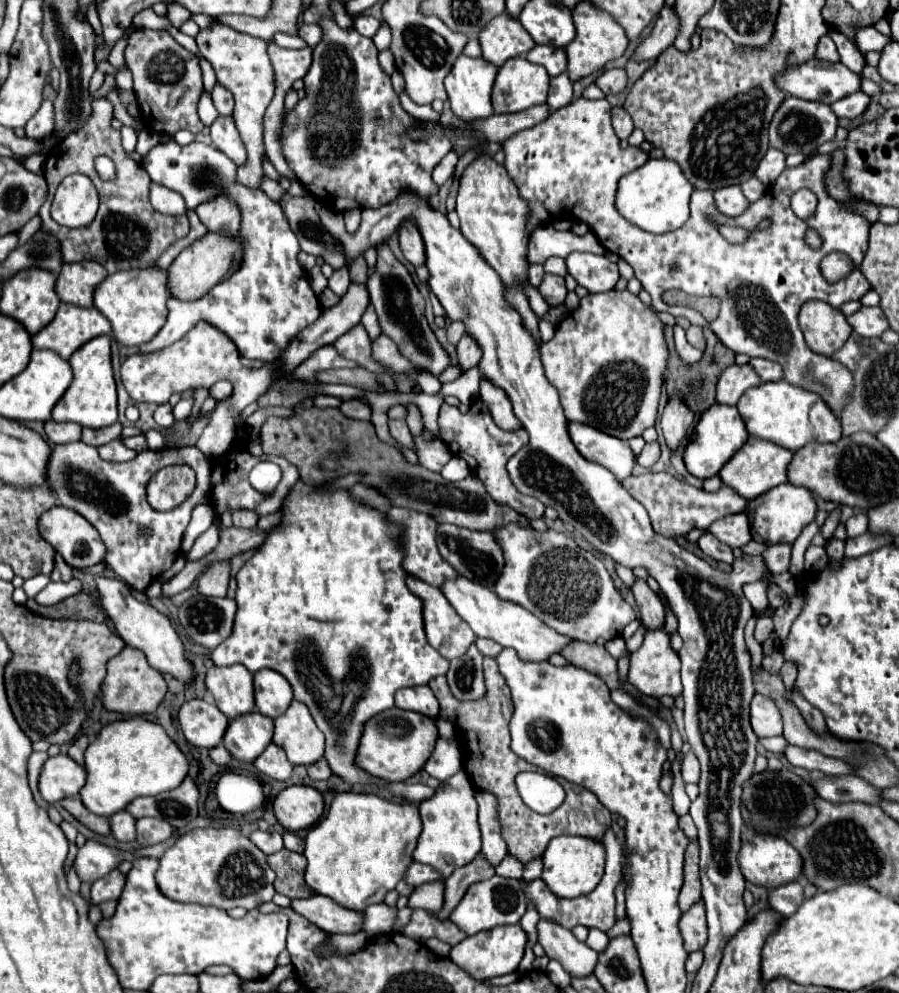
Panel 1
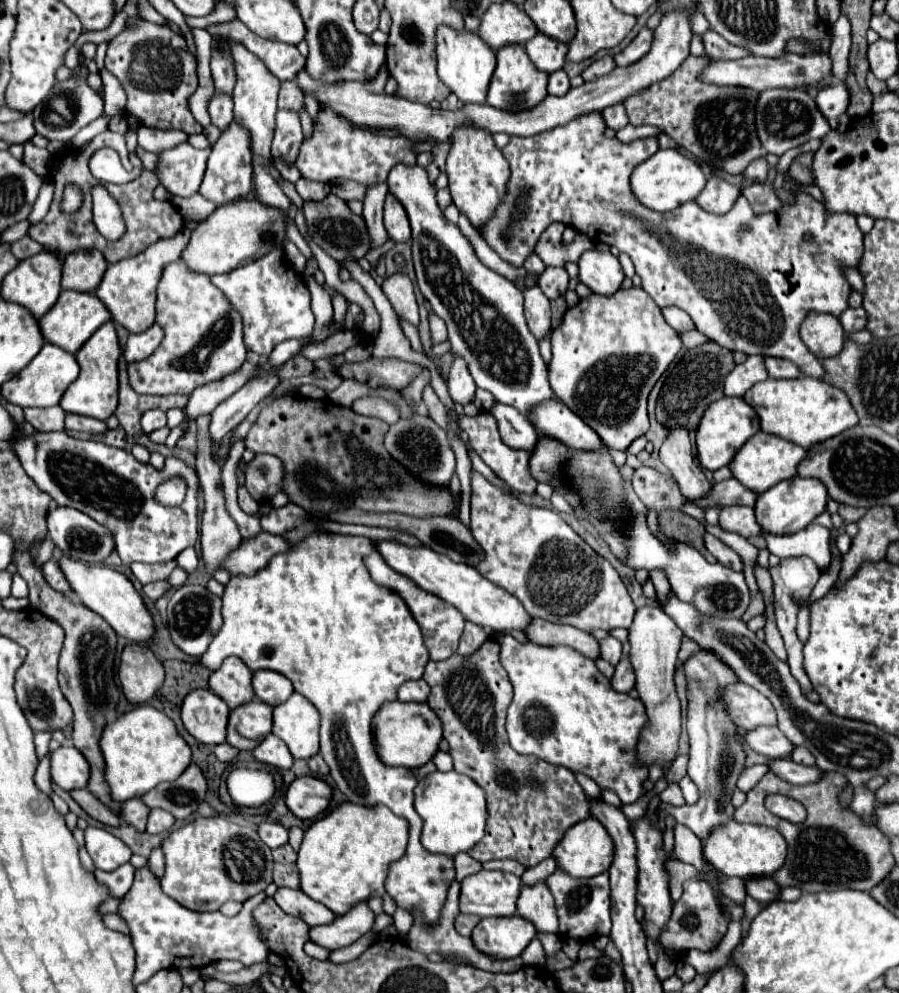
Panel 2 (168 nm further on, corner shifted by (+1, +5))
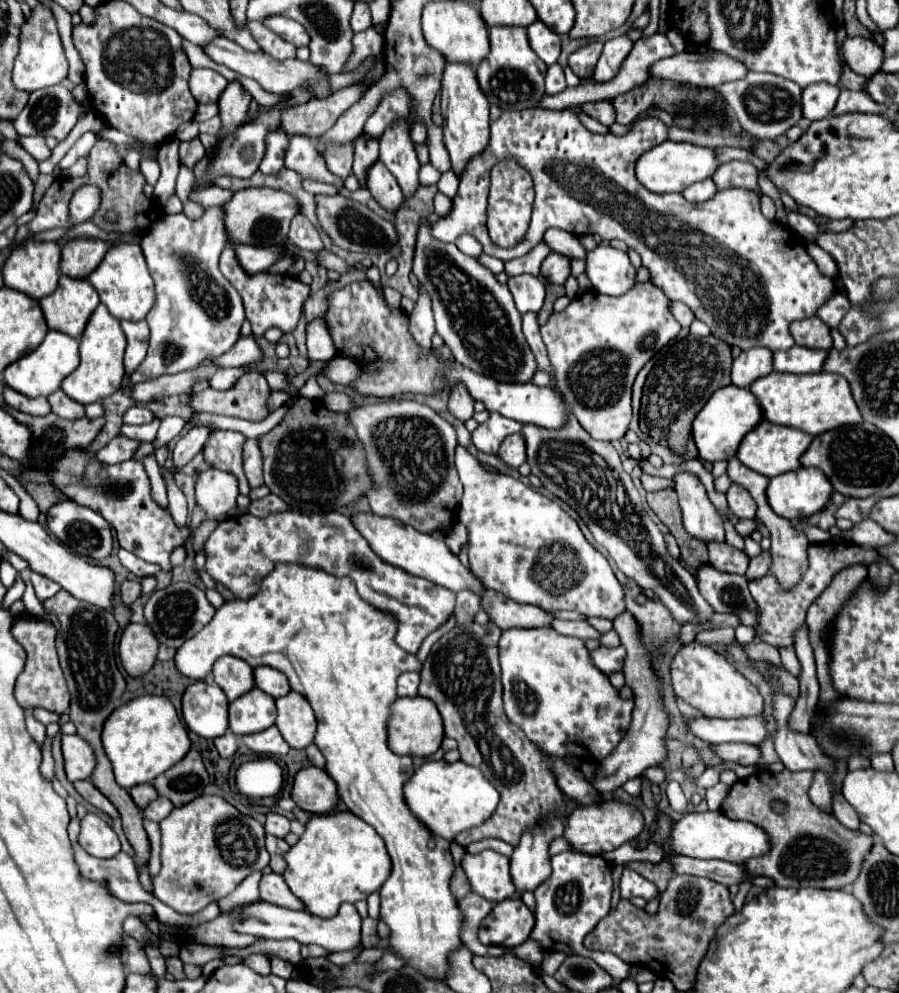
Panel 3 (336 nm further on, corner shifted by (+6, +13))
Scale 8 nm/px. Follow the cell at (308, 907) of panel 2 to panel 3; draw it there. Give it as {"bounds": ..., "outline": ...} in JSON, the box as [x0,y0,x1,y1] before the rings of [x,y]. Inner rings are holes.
{"bounds":[260,874,302,910],"outline":[[[266,874],[260,880],[260,900],[266,900],[270,904],[276,906],[284,906],[290,910],[300,910],[302,904],[298,902],[298,898],[294,898],[290,894],[290,888],[286,886],[284,878],[280,874]]]}

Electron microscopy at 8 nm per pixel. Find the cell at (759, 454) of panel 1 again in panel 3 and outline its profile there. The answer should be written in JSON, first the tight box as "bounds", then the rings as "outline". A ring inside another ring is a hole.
{"bounds":[738,420,812,478],"outline":[[[762,420],[742,440],[742,446],[738,450],[738,458],[750,470],[754,470],[758,474],[764,474],[768,478],[774,478],[778,474],[784,474],[784,472],[790,472],[790,470],[798,470],[800,468],[800,456],[806,452],[806,448],[810,446],[810,442],[812,442],[812,436],[806,434],[806,432],[802,432],[802,430],[788,428],[788,426],[778,426],[778,424]]]}

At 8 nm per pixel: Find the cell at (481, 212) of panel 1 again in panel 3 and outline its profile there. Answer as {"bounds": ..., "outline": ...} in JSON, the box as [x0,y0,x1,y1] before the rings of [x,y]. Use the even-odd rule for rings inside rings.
{"bounds":[440,62,488,176],"outline":[[[444,62],[442,72],[442,88],[440,88],[440,106],[442,106],[442,118],[444,118],[444,142],[450,152],[452,170],[460,176],[466,162],[478,152],[486,148],[488,142],[488,100],[482,94],[476,72],[470,64],[460,62]]]}

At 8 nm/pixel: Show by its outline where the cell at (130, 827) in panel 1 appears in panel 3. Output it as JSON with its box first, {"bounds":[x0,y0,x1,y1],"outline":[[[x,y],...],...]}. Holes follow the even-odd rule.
{"bounds":[130,784,158,810],"outline":[[[142,784],[142,786],[134,786],[134,790],[130,790],[130,796],[136,802],[136,806],[144,810],[152,800],[158,798],[158,792],[152,784]]]}

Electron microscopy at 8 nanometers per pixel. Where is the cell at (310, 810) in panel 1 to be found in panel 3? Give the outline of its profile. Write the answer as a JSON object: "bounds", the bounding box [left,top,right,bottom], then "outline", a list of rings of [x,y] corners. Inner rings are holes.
{"bounds":[292,768,338,814],"outline":[[[302,768],[294,778],[292,800],[306,812],[326,814],[338,802],[336,784],[332,782],[330,774],[322,768]]]}

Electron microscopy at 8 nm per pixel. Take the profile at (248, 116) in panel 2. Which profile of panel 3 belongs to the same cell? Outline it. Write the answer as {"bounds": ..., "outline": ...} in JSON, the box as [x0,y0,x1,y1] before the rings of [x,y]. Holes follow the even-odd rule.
{"bounds":[288,214,324,252],"outline":[[[298,214],[292,220],[290,232],[288,232],[288,240],[292,244],[296,244],[302,252],[318,252],[318,250],[324,250],[324,244],[322,244],[322,238],[320,238],[318,230],[302,214]]]}

